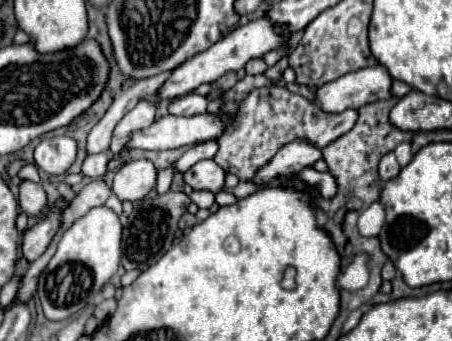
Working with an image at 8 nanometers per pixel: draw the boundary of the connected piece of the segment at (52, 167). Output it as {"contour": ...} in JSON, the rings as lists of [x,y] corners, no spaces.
{"contour":[[[68,136],[44,138],[34,150],[34,164],[48,176],[68,172],[78,154],[78,142]]]}

